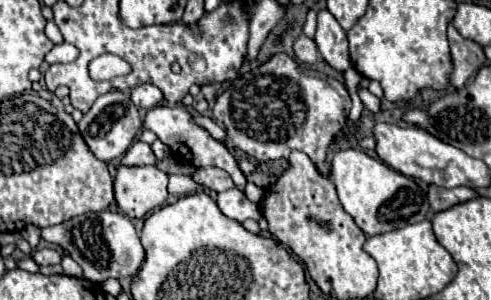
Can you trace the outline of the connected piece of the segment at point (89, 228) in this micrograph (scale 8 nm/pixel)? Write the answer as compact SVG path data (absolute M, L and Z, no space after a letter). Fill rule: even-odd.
M111 210L73 216L61 224L43 228L41 238L55 244L59 250L67 252L83 268L85 278L91 282L133 276L141 268L143 258L145 258L145 250L139 242L135 226L131 224L131 218L121 212L111 212Z

